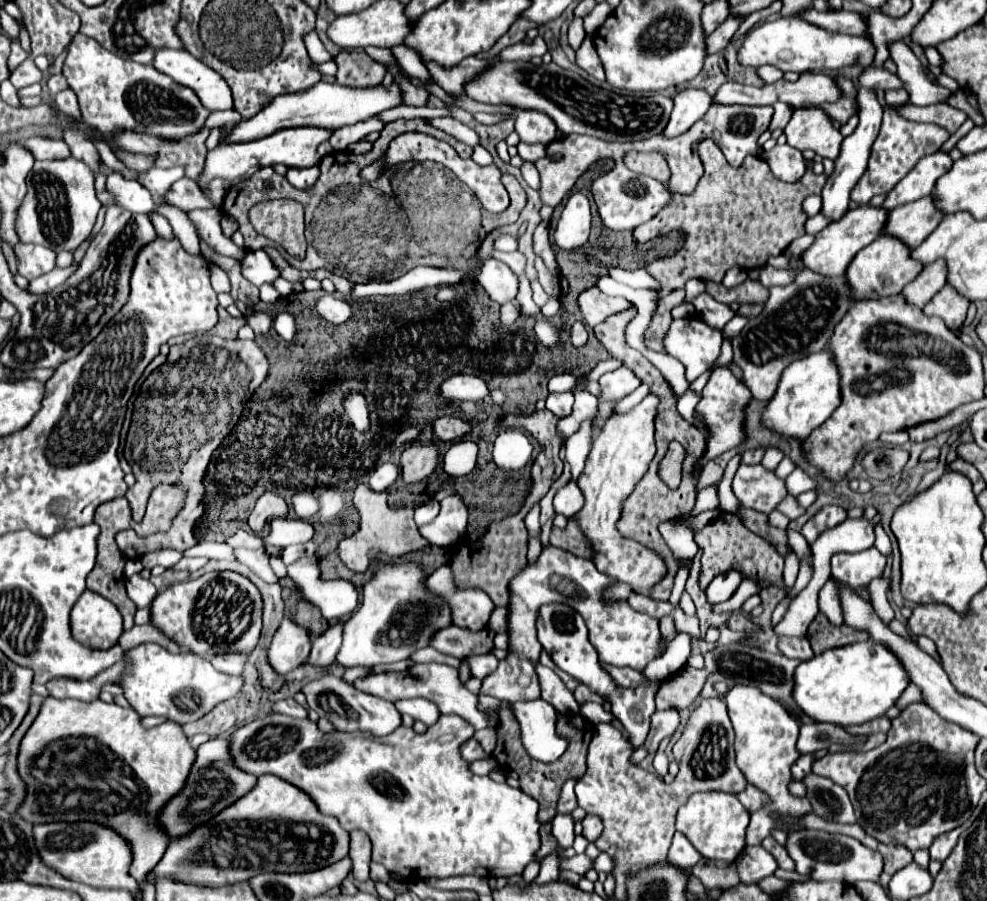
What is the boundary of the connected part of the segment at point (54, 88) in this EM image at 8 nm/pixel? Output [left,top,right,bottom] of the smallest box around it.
[47,73,69,95]

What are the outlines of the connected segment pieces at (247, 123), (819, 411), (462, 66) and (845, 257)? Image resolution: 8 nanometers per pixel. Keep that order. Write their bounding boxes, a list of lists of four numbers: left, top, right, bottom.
[[226,80,402,142],[762,348,840,438],[424,56,492,94],[802,206,888,276]]

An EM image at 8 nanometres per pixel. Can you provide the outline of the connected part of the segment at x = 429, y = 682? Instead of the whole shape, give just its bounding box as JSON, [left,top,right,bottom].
[358,664,498,730]

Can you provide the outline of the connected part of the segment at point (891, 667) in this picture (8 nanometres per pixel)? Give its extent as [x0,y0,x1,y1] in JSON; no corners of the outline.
[794,638,910,726]

